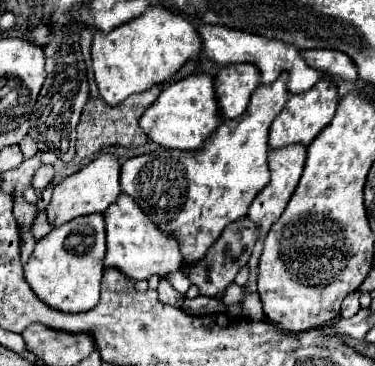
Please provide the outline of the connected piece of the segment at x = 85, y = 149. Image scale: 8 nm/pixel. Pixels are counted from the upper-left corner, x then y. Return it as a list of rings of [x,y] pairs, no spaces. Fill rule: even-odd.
[[[158,85],[158,89],[148,89],[146,93],[142,93],[138,97],[130,97],[122,105],[116,105],[116,107],[106,105],[100,97],[90,99],[84,105],[84,111],[82,111],[82,117],[80,117],[80,123],[78,123],[76,155],[84,159],[84,157],[100,153],[106,147],[142,147],[148,141],[148,137],[140,129],[138,119],[154,103],[154,99],[160,95],[160,91],[162,91],[162,85]]]

